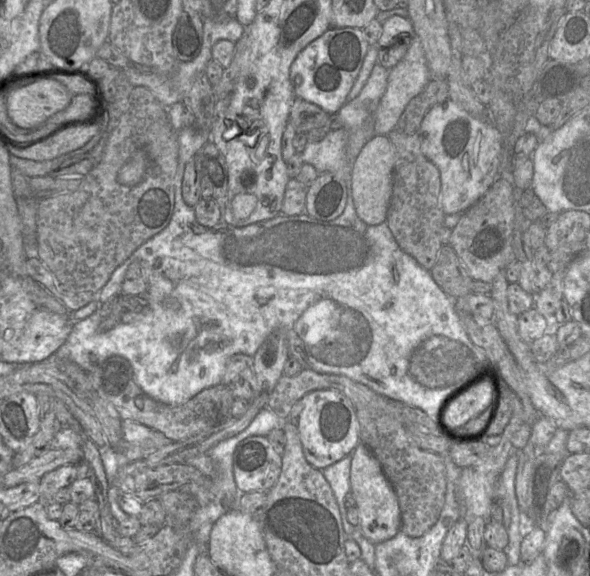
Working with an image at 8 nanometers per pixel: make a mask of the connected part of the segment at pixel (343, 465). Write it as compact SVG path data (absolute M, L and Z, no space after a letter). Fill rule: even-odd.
M352 452L334 464L322 469L322 474L330 484L339 505L341 517L346 517L348 508L356 507L355 500L350 494L351 461ZM345 499L347 500L346 507L344 506Z

